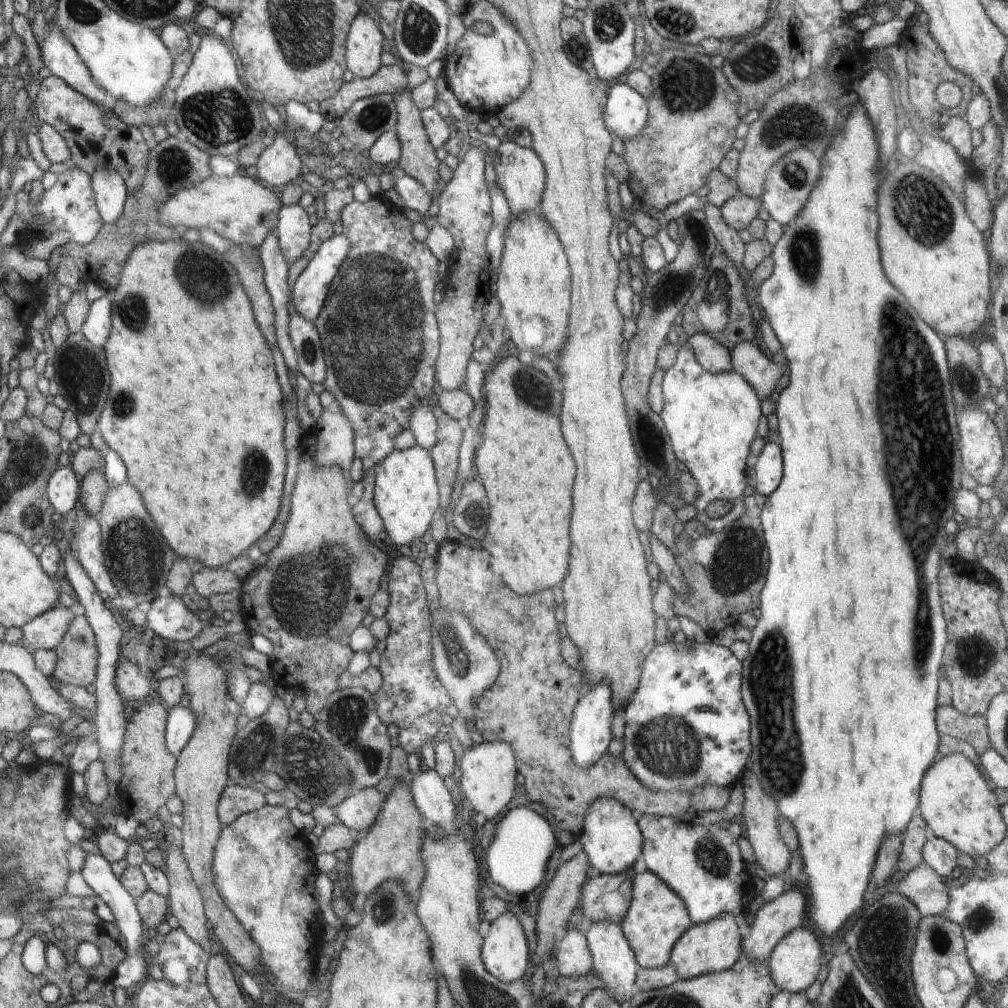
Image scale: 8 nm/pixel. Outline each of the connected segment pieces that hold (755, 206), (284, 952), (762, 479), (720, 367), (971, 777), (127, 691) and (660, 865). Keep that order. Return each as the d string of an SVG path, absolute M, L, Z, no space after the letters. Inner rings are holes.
M738 194L721 206L721 213L729 226L739 232L750 226L750 222L757 217L760 205L758 200Z
M271 805L244 813L234 823L222 827L216 843L212 861L215 884L228 908L259 945L261 968L253 978L264 990L280 992L280 996L286 997L294 990L308 993L309 989L315 988L319 977L319 958L322 955L319 949L324 942L324 908L320 908L320 896L316 896L316 857L309 835L292 824L292 812Z
M768 441L757 456L758 461L754 467L756 471L755 491L761 495L769 497L780 484L783 477L783 458L780 445Z
M708 333L691 334L686 344L692 349L698 364L704 370L718 374L732 369L730 351Z
M961 752L943 756L926 771L919 792L919 813L932 836L947 840L970 856L986 856L1005 837L1003 821L994 791L982 777L978 764Z
M129 660L119 663L116 671L116 686L125 703L137 705L150 692L148 678L140 674L138 666Z
M643 815L637 821L644 844L640 867L661 878L684 901L693 925L706 923L722 913L740 918L753 900L752 874L740 854L738 838L742 834L739 823L729 829L718 824L708 825L686 817Z

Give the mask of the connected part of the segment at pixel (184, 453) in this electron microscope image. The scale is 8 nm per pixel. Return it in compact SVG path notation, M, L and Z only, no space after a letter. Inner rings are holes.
M168 239L135 246L123 264L118 284L109 289L108 298L111 301L111 333L102 350L111 374L111 385L97 422L98 431L108 444L108 449L112 448L128 468L128 482L136 484L136 488L144 492L148 512L156 516L156 524L160 524L160 532L168 536L168 544L176 548L176 556L194 558L210 568L232 564L232 560L240 560L240 556L244 556L252 544L260 544L260 540L264 540L264 536L276 528L276 520L280 520L280 512L284 512L284 496L288 496L289 452L284 444L284 396L280 390L278 372L275 371L272 347L266 346L265 338L260 334L260 325L256 326L258 321L250 296L228 255L204 246L201 241L190 243L182 239Z

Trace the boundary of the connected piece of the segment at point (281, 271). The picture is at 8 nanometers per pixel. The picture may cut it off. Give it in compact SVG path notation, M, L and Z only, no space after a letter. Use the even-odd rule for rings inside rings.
M277 227L272 228L260 245L260 259L264 271L264 285L270 294L274 309L276 343L284 359L284 364L294 377L294 373L299 373L299 368L297 354L289 335L290 315L287 309L291 293L287 282L289 264L284 260L282 250L280 250L277 229Z

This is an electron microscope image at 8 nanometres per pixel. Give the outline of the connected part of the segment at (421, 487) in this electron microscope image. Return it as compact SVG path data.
M418 445L395 449L377 464L375 505L383 519L383 530L398 546L407 546L414 538L420 538L430 528L438 508L435 465L428 451Z

